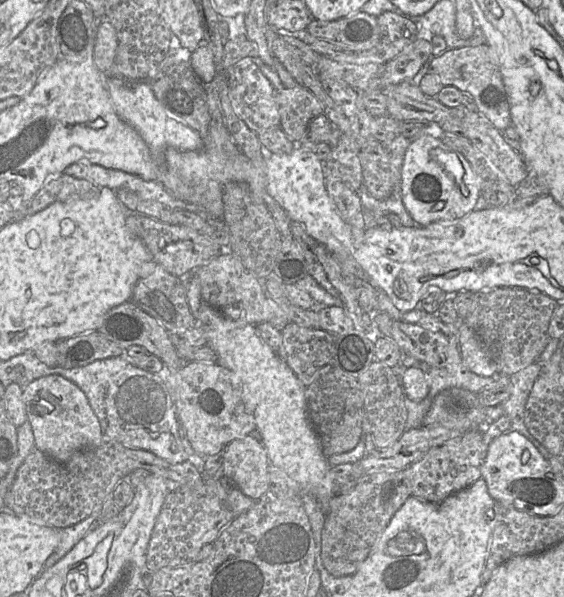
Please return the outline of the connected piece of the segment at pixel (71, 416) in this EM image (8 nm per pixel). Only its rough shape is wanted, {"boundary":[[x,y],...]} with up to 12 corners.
{"boundary":[[57,374],[23,388],[35,446],[64,463],[103,432],[84,392]]}

